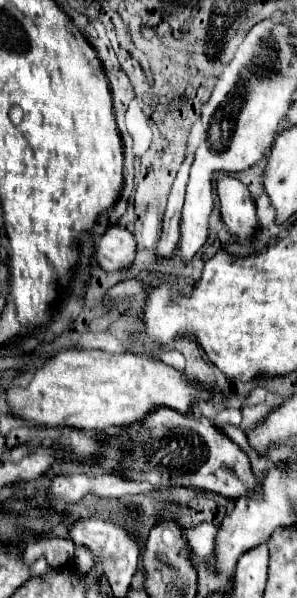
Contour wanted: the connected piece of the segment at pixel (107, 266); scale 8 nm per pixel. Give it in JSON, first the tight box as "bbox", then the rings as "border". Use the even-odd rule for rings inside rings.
{"bbox":[97,226,135,270],"border":[[[109,226],[99,236],[97,262],[103,270],[127,270],[135,260],[135,236],[123,226]]]}

